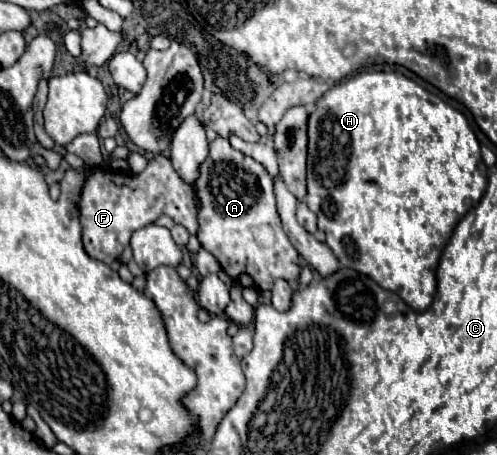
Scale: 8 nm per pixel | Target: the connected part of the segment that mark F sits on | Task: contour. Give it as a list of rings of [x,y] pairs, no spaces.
[[[163,154],[153,156],[153,160],[139,176],[119,174],[103,168],[95,170],[85,180],[79,212],[85,252],[105,264],[119,260],[123,248],[129,244],[131,234],[147,224],[153,224],[161,214],[167,214],[177,224],[185,226],[189,234],[197,232],[197,206],[193,202],[193,190],[181,182],[181,176],[173,170],[169,158]]]

